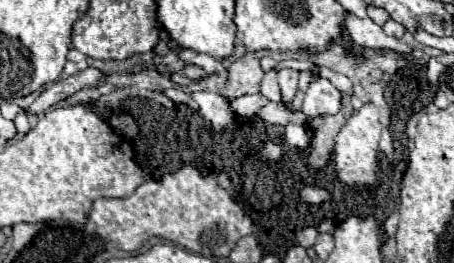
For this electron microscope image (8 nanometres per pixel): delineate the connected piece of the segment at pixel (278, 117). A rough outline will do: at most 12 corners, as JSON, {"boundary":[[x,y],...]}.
{"boundary":[[269,102],[257,112],[265,124],[286,126],[305,124],[309,120],[301,112],[280,111]]}

